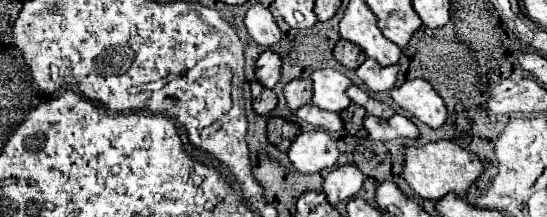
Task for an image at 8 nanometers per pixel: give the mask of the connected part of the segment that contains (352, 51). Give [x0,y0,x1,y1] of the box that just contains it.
[333,40,367,70]

